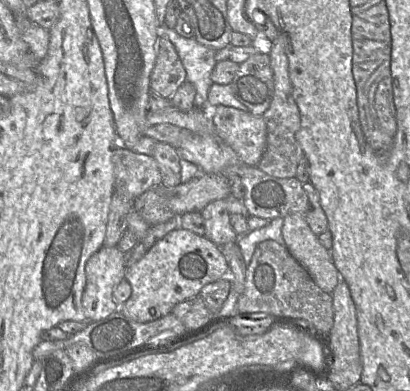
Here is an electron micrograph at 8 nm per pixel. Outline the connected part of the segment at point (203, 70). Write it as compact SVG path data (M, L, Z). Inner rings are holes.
M160 25L160 35L167 37L175 46L186 71L186 79L196 90L195 108L207 109L208 91L213 83L211 73L216 65L216 50L200 44L194 37L180 36L174 28Z

